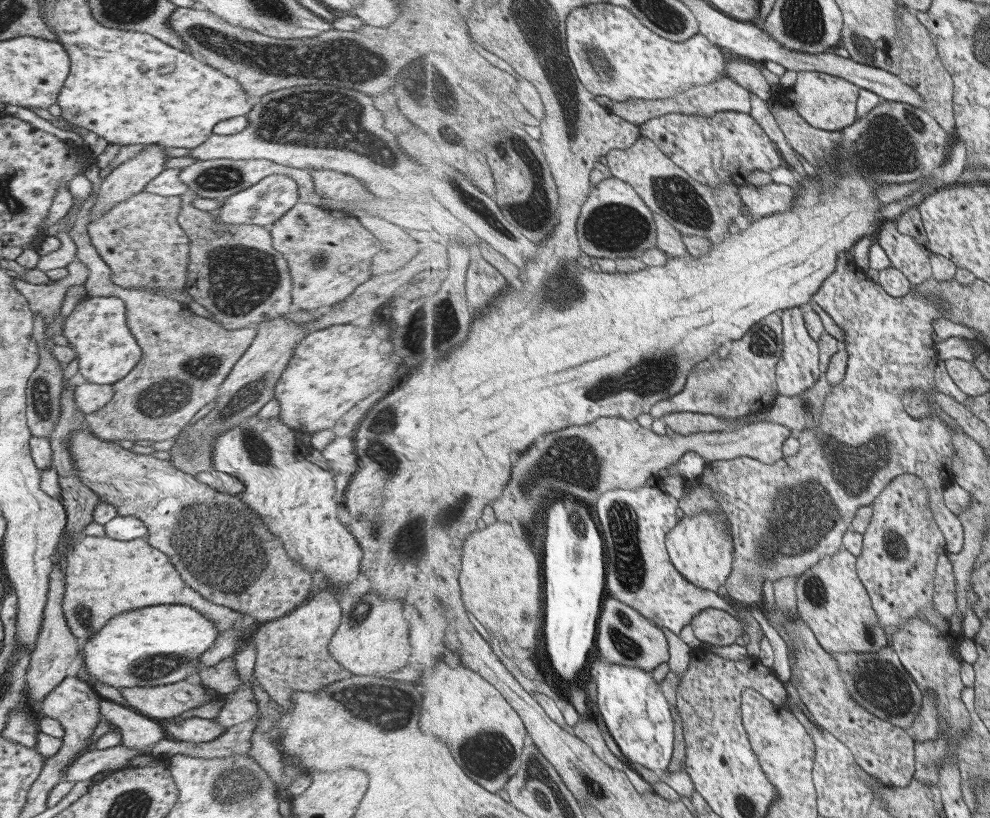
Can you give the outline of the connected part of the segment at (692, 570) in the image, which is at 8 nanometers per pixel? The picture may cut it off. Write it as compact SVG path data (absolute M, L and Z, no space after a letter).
M723 509L720 512L700 512L695 516L684 515L666 538L677 570L699 588L717 592L721 586L725 586L733 572L736 549L731 528L730 519Z

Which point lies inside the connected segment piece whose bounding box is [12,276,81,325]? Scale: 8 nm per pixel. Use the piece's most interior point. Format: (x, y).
(44, 299)

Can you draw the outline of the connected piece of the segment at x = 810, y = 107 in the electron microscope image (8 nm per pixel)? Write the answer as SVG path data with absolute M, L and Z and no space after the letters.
M801 71L797 72L796 83L791 88L775 93L771 100L793 106L815 128L833 132L844 130L858 120L858 101L861 89L845 77L819 71Z

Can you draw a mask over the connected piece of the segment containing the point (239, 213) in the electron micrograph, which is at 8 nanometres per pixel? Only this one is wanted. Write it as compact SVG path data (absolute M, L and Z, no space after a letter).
M270 175L253 184L248 189L231 194L221 200L221 206L213 213L221 225L256 225L269 228L275 220L281 218L299 200L295 181L282 175Z

